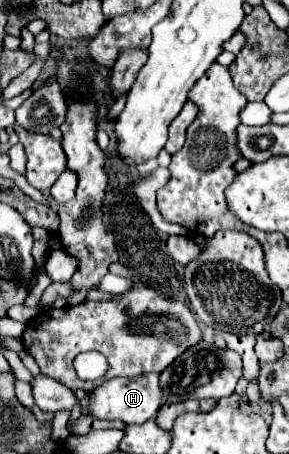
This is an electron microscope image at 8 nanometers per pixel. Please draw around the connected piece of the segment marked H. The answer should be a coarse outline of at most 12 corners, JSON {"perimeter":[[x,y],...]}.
{"perimeter":[[160,374],[106,380],[90,414],[142,424],[164,404]]}

